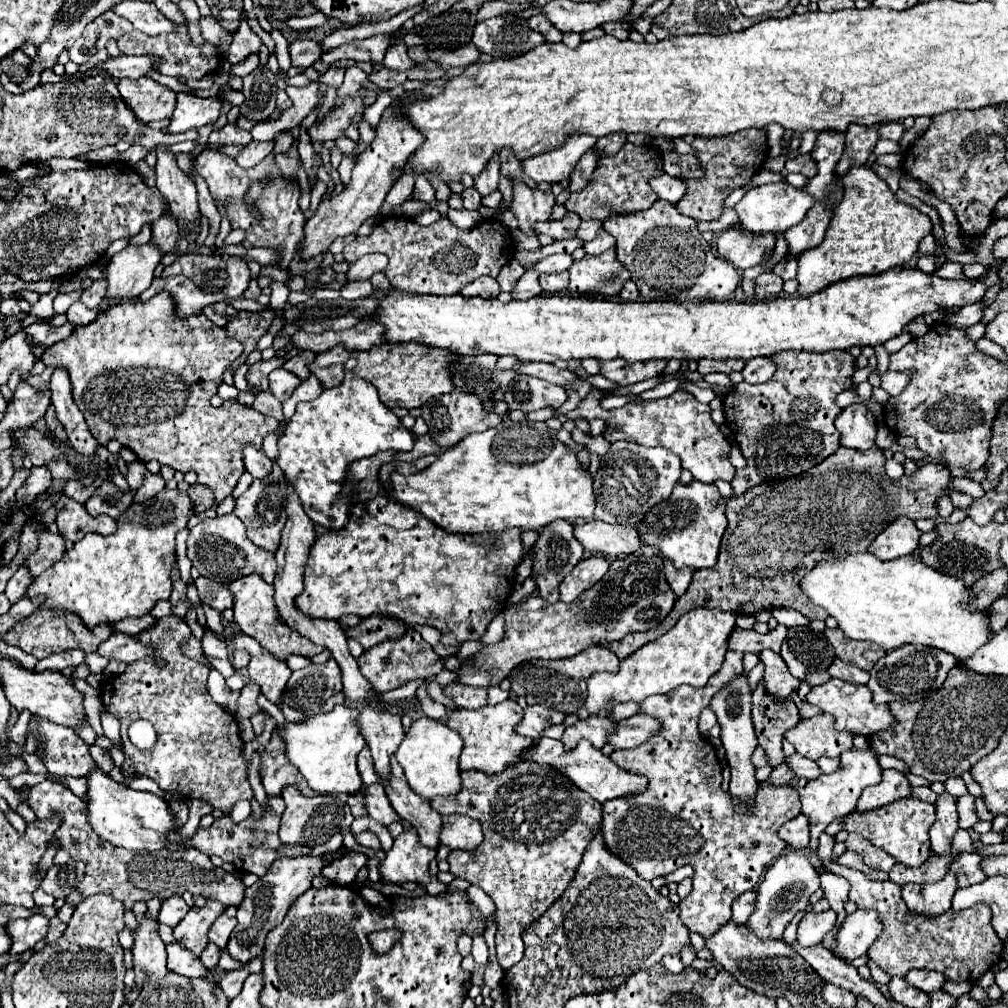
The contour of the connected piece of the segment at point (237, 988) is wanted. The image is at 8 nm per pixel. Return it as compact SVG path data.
M245 964L243 968L239 968L239 970L229 970L229 972L225 974L225 978L221 980L221 990L225 992L225 996L227 996L229 1000L233 1000L233 998L241 992L243 982L245 982L247 976L249 976L247 964Z

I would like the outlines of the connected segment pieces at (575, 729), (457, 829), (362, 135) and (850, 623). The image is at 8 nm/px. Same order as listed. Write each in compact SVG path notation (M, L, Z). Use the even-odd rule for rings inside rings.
M603 708L599 714L591 714L587 720L577 720L573 726L565 728L561 742L565 744L565 748L575 748L579 740L587 738L595 748L603 748L609 734L615 730L615 722L611 722L609 716L611 708Z
M453 814L443 816L443 832L441 832L441 844L449 848L461 848L461 850L473 850L483 842L481 824L469 816Z
M361 120L359 122L359 126L357 126L357 130L359 130L359 142L357 142L357 148L355 148L355 154L359 156L371 142L373 142L373 138L375 138L375 128L373 126L369 126L365 120Z
M871 552L839 556L827 562L821 562L813 568L803 580L801 588L809 594L809 600L817 606L823 606L829 616L837 618L839 628L845 636L853 640L871 640L885 650L899 648L903 644L923 644L931 648L939 648L943 652L953 654L957 660L965 660L973 656L977 648L981 648L991 636L993 630L989 626L987 610L971 610L971 602L975 600L975 592L967 588L959 578L945 576L933 568L929 568L921 558L901 556L897 560L889 560L885 564Z

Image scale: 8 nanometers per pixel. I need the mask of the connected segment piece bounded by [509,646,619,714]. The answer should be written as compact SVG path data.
M593 646L585 652L579 652L573 658L563 660L537 660L537 662L525 662L519 664L511 674L511 692L517 696L523 696L527 704L541 704L553 710L559 710L563 714L575 714L587 698L587 680L595 672L617 672L619 660L609 648Z

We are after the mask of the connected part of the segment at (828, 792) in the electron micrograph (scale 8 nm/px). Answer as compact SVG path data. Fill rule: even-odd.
M871 746L851 748L839 756L839 768L835 772L809 780L805 788L799 788L799 798L803 802L803 814L809 820L809 824L815 828L815 836L811 836L811 840L809 840L809 852L817 852L819 834L827 828L827 824L853 812L861 792L867 786L881 782L881 772L883 772L883 768L879 766L879 754Z

